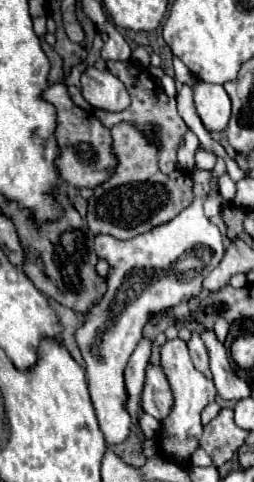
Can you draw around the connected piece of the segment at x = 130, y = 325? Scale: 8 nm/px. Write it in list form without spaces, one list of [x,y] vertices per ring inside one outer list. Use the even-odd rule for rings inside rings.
[[[194,167],[190,173],[194,181],[194,201],[168,225],[158,225],[156,229],[150,229],[148,233],[142,233],[140,237],[128,241],[120,241],[108,235],[96,235],[94,239],[96,253],[100,253],[100,257],[106,259],[108,265],[114,267],[114,271],[106,279],[106,293],[84,313],[82,323],[76,329],[76,343],[86,361],[90,399],[100,423],[100,431],[108,445],[124,443],[132,431],[132,419],[126,409],[128,393],[124,383],[124,369],[134,347],[140,341],[142,327],[152,315],[180,305],[192,297],[198,297],[202,291],[202,281],[210,275],[210,271],[220,263],[224,255],[222,233],[206,219],[202,211],[202,205],[210,191],[212,173],[198,167]],[[184,253],[198,255],[198,265],[202,265],[202,269],[196,269],[194,279],[184,279],[176,273],[170,273],[170,267],[174,267]]]

